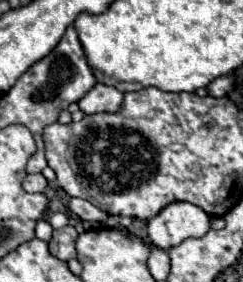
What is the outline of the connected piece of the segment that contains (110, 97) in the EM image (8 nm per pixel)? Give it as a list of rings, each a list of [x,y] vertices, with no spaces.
[[[97,83],[81,101],[79,101],[79,109],[87,115],[93,113],[103,113],[103,111],[117,111],[121,107],[123,101],[123,93],[117,91],[115,87]]]

